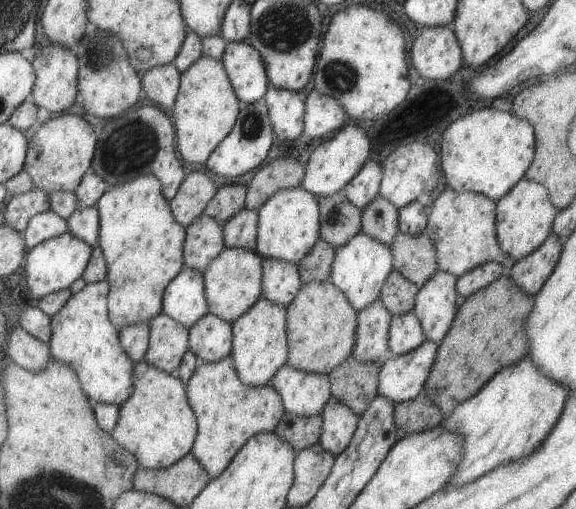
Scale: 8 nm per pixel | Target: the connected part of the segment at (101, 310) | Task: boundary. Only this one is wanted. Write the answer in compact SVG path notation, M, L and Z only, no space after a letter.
M87 283L81 291L73 293L61 309L51 317L52 337L49 348L52 357L70 366L93 403L122 406L134 392L132 373L135 362L123 350L118 328L110 321L107 308L109 283Z

